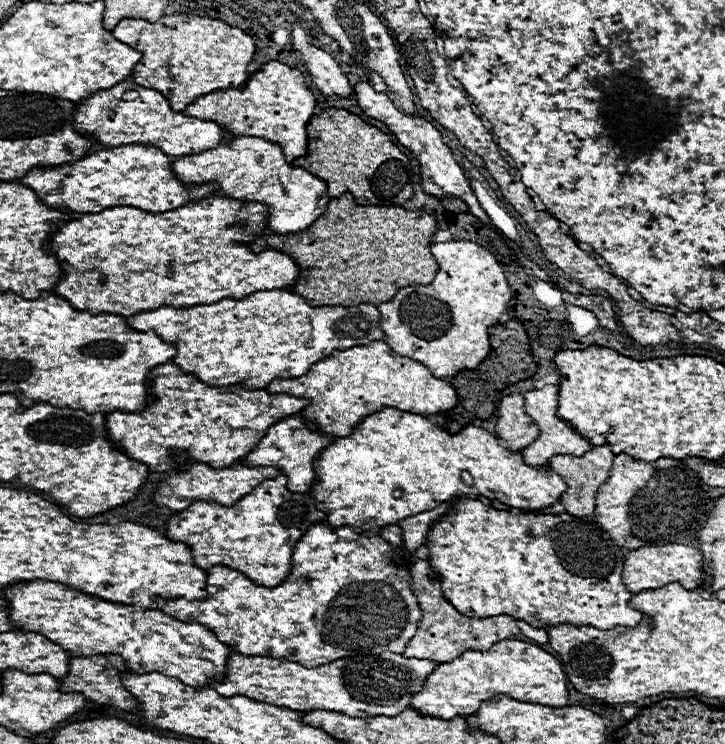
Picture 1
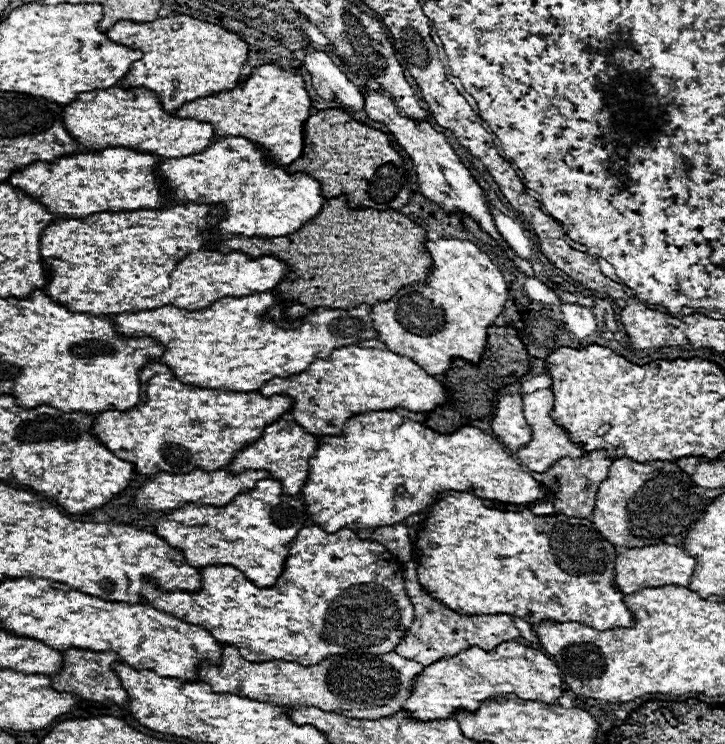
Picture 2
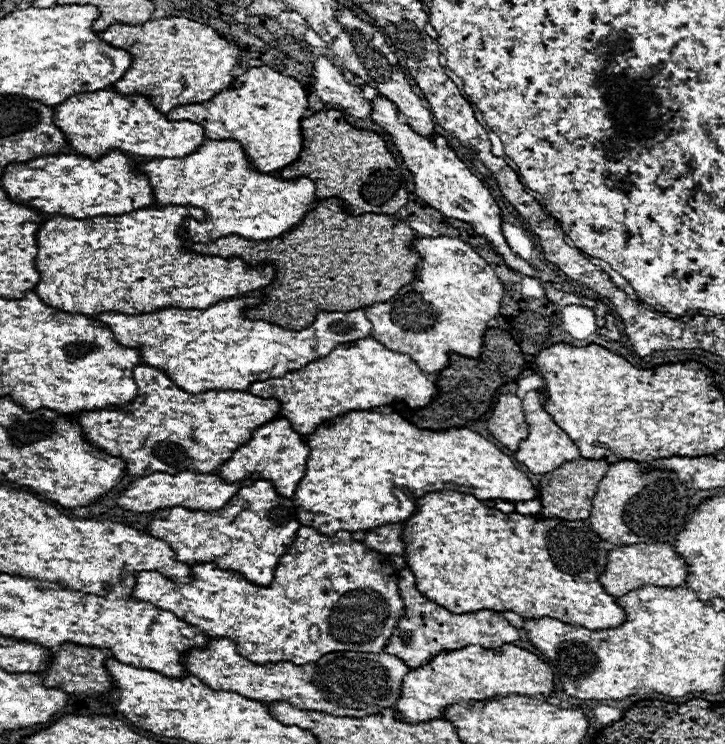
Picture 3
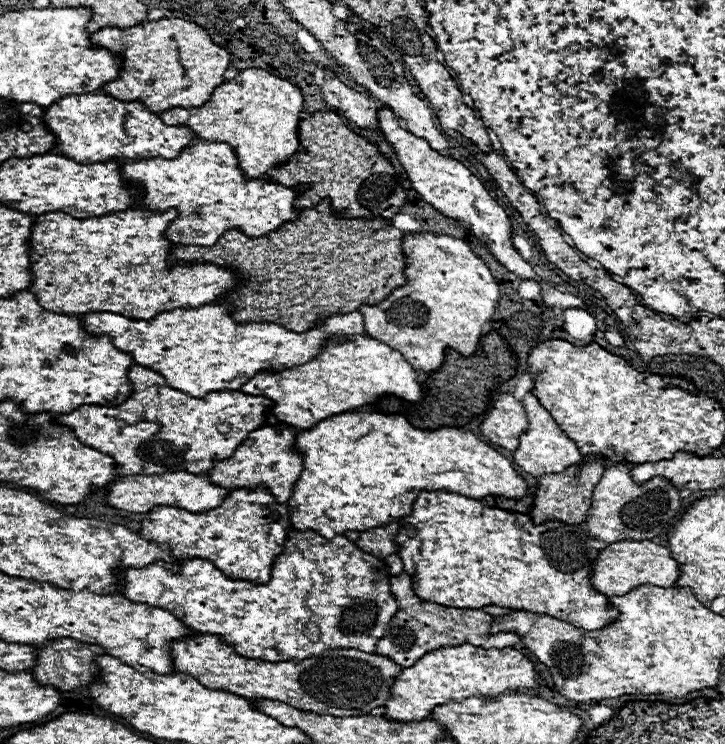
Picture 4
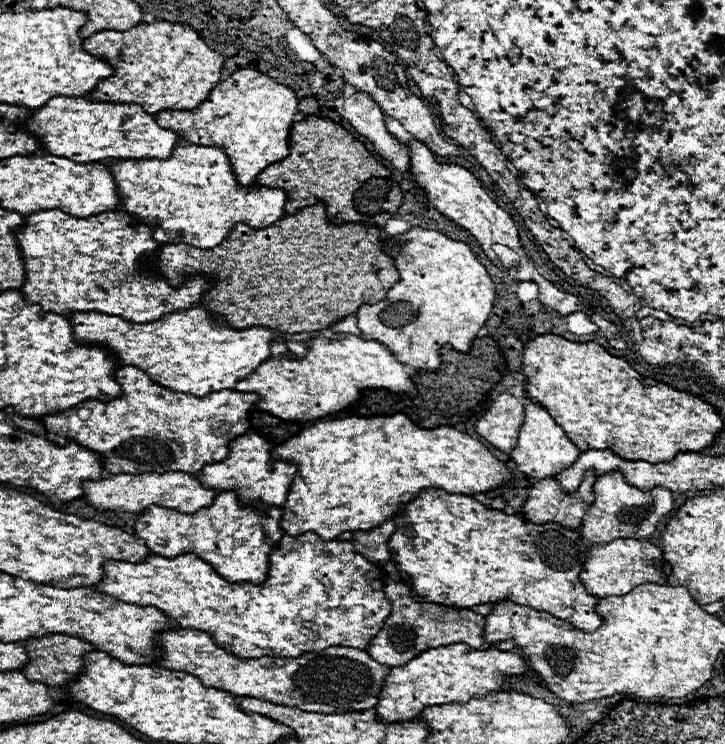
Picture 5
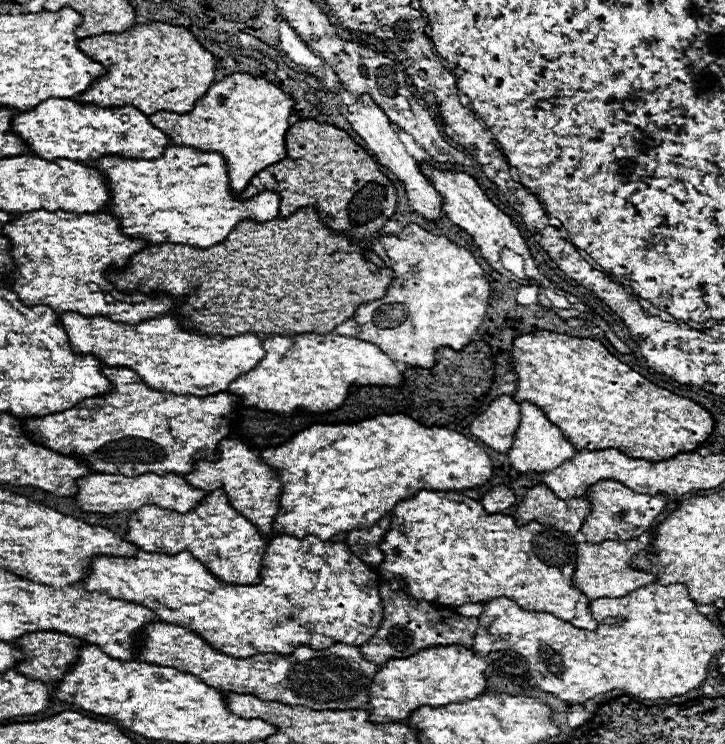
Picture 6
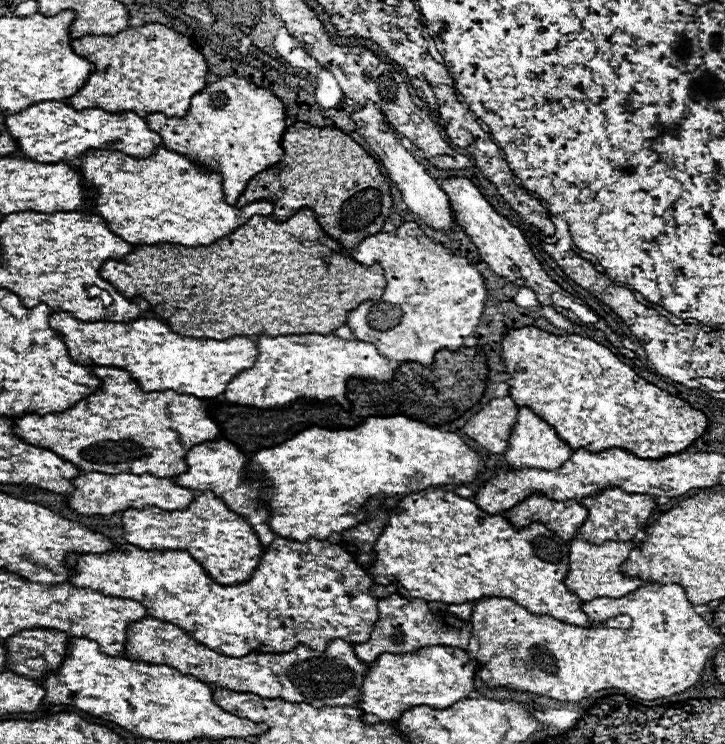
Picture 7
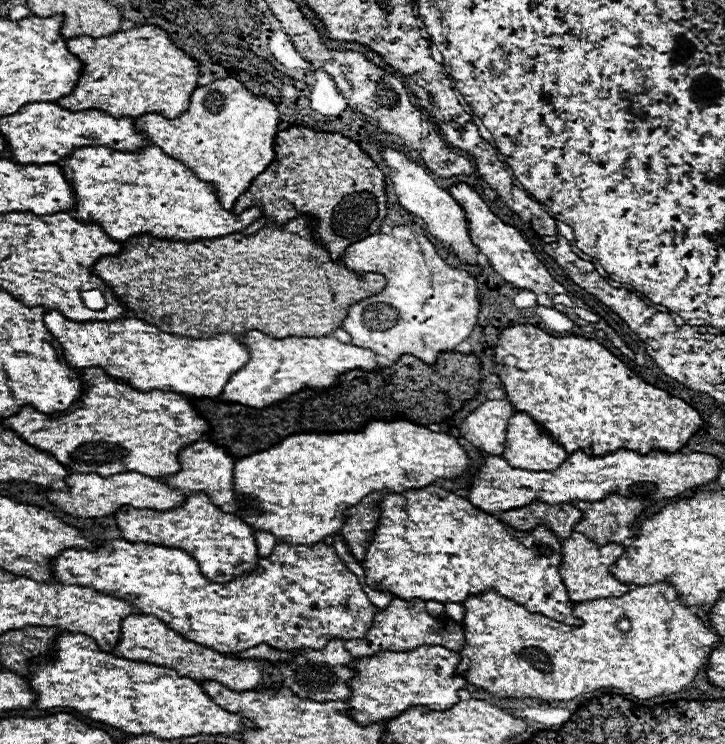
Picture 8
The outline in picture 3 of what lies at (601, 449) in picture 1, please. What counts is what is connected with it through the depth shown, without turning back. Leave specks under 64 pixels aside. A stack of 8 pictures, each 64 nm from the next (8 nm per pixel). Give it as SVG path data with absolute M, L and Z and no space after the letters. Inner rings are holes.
M580 458L572 464L564 464L564 468L558 468L556 472L550 472L548 476L540 476L538 492L542 502L542 512L536 514L536 518L564 518L564 520L586 520L590 516L592 500L598 488L598 482L604 478L608 470L606 460L588 460Z

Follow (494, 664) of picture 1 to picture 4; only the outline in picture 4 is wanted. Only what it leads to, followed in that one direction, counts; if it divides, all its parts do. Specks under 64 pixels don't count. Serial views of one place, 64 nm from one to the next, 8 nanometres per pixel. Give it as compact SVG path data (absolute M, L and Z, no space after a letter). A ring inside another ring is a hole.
M460 644L452 648L438 648L424 654L410 668L402 668L402 672L394 678L392 696L384 704L384 716L396 722L420 722L430 716L434 706L442 706L450 700L462 702L470 696L496 696L508 690L518 688L538 688L540 676L534 670L532 660L520 654L514 648L504 650L480 650L470 644Z

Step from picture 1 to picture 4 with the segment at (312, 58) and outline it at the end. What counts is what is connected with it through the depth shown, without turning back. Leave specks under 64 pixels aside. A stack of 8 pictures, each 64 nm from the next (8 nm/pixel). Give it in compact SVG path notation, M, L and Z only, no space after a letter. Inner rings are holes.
M326 70L326 80L322 84L322 94L326 102L338 110L340 116L354 122L358 128L380 132L378 128L378 104L362 92L348 88L330 70Z

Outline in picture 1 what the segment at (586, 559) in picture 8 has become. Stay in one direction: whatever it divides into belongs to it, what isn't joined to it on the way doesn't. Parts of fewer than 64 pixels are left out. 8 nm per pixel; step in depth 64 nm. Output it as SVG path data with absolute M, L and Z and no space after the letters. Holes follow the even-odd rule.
M664 544L664 546L644 546L638 550L630 550L624 556L624 586L628 586L628 590L634 594L640 590L654 590L670 582L680 582L684 588L696 590L696 582L702 578L700 562L702 554L694 546Z

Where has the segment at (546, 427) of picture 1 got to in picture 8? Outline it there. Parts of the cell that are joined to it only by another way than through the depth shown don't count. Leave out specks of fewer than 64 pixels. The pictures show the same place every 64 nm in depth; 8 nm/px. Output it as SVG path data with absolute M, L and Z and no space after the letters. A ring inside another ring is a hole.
M516 412L512 420L508 420L502 458L512 468L552 472L564 462L564 458L568 458L568 452L554 444L526 412Z

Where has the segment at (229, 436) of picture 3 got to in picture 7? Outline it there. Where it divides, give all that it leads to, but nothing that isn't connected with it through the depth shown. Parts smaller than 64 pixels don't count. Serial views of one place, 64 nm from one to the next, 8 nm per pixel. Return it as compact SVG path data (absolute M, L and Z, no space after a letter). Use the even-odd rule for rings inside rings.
M96 366L94 376L100 378L100 388L72 408L46 416L28 412L14 418L16 436L72 462L82 474L132 472L158 478L186 472L186 452L218 436L216 422L208 416L210 400L176 394L174 390L142 392L130 374L118 368Z

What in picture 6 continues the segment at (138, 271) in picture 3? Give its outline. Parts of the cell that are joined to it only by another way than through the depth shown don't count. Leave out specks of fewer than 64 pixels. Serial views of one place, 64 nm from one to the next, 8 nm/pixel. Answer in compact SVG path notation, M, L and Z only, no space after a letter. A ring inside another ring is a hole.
M34 210L28 214L18 214L14 216L16 220L10 220L8 224L2 226L2 234L8 238L10 242L10 254L14 258L14 270L8 276L8 288L12 292L16 292L22 300L24 306L50 306L56 314L60 312L78 312L80 316L104 316L110 318L114 322L128 322L128 324L138 324L150 318L158 318L162 314L168 314L174 308L174 300L164 294L160 298L152 298L146 296L142 292L132 292L132 294L124 294L118 292L116 288L112 288L112 284L104 278L104 272L108 268L124 268L128 264L128 260L140 252L144 246L148 246L148 242L144 240L130 240L120 232L118 220L112 218L106 212L96 212L96 214L72 214L72 212L46 212L46 210ZM94 282L98 284L100 292L90 292L88 284ZM110 294L114 298L114 302L106 302L104 296Z

